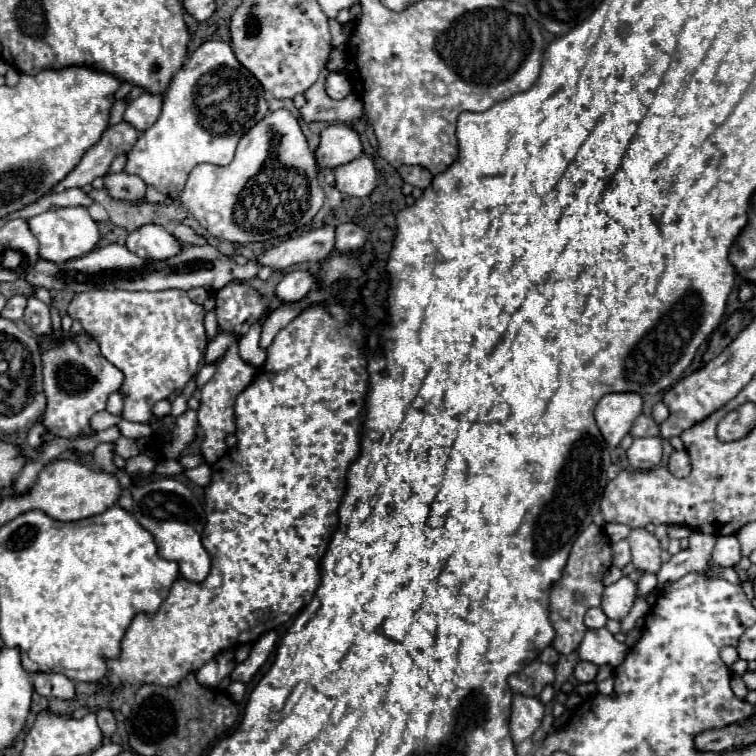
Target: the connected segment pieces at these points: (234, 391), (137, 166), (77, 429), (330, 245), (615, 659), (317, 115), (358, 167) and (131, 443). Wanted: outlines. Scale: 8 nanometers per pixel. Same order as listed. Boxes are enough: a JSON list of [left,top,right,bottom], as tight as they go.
[[197,342,255,464],[123,40,267,196],[41,336,121,438],[257,226,335,270],[577,628,627,666],[301,80,363,122],[335,156,377,196],[113,436,139,460]]

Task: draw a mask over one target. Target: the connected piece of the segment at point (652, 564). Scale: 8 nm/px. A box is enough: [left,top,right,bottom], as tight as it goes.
[627,528,661,574]

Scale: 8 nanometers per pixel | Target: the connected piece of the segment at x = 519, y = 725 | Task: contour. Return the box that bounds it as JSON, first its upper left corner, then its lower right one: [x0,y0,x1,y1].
[511,696,543,746]

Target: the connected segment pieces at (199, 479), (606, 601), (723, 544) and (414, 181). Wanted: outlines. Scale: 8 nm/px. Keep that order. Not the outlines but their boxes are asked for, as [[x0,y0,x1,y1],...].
[[185,462,209,486],[601,576,637,620],[713,536,741,566],[397,166,433,190]]

